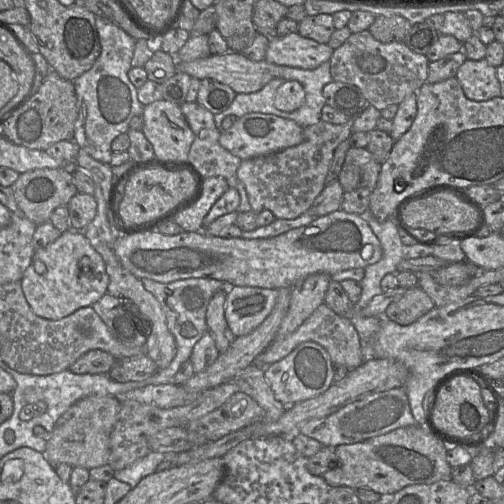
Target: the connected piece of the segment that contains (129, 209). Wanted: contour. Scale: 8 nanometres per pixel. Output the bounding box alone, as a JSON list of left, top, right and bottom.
[119,168,200,226]

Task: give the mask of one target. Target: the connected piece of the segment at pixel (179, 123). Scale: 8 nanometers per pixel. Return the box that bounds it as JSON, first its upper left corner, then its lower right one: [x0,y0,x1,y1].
[141,99,194,164]

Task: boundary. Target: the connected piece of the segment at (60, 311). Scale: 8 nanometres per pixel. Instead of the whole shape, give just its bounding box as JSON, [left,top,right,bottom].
[20,229,109,320]

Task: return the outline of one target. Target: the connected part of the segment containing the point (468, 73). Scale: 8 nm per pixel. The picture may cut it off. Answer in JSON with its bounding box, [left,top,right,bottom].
[455,59,501,102]

